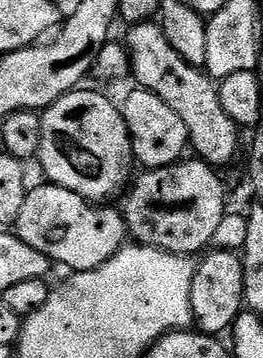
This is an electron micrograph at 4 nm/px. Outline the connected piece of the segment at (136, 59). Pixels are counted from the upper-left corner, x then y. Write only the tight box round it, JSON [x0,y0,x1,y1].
[125,22,239,166]

